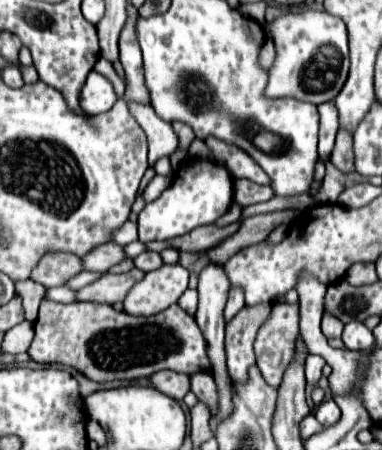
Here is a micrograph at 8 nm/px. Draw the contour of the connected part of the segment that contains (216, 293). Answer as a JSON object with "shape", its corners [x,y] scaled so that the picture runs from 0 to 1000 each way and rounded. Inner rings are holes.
{"shape":[[[545,587],[529,609],[524,609],[524,627],[518,627],[518,653],[524,653],[524,671],[518,671],[518,693],[513,693],[513,716],[534,742],[534,756],[545,764],[545,796],[555,804],[555,831],[560,831],[560,849],[565,849],[565,862],[571,862],[571,907],[565,907],[565,920],[550,929],[550,956],[555,964],[565,964],[576,938],[586,938],[602,920],[607,920],[607,844],[602,844],[602,831],[597,831],[597,818],[592,818],[592,778],[586,778],[586,707],[581,707],[581,693],[586,693],[586,680],[592,680],[592,667],[597,667],[597,618],[586,609],[586,596],[565,591],[565,587]]]}

